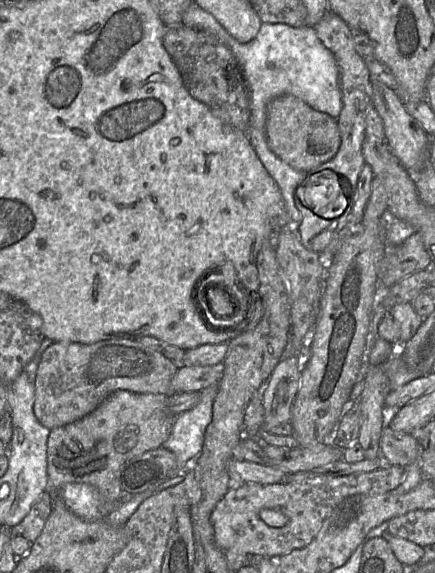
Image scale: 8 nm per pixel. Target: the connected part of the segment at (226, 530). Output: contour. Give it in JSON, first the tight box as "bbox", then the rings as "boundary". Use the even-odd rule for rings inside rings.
{"bbox":[211,464,404,557],"boundary":[[[384,464],[371,472],[346,476],[319,476],[275,484],[233,485],[211,514],[215,542],[224,552],[233,551],[249,557],[282,557],[310,544],[324,521],[344,499],[355,494],[373,496],[395,490],[404,479],[404,473],[404,467]],[[262,509],[278,511],[288,518],[288,522],[283,527],[271,527],[260,518]]]}

